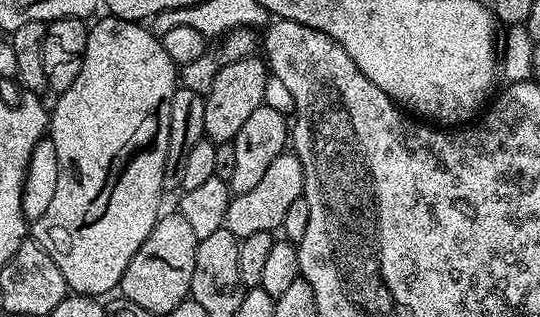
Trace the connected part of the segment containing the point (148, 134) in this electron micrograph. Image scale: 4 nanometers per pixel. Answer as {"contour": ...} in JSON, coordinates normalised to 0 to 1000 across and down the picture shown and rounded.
{"contour":[[[207,50],[193,54],[181,54],[178,60],[181,69],[165,82],[154,215],[146,215],[146,240],[139,240],[139,265],[131,265],[131,278],[111,287],[107,309],[113,312],[94,334],[87,423],[89,432],[98,432],[98,486],[106,495],[106,565],[98,574],[98,615],[93,618],[83,666],[70,681],[69,703],[63,713],[59,703],[57,713],[57,751],[93,801],[94,820],[102,826],[109,858],[115,861],[126,912],[139,927],[167,934],[189,934],[187,927],[198,924],[200,915],[215,918],[222,905],[228,858],[235,845],[235,833],[243,833],[243,808],[250,808],[250,795],[257,795],[265,757],[272,757],[280,719],[293,694],[294,666],[300,659],[300,653],[296,656],[298,612],[302,615],[306,599],[302,543],[309,492],[309,429],[317,391],[317,315],[331,268],[331,215],[317,189],[317,177],[309,177],[296,117],[285,107],[281,91],[270,88],[259,66],[239,66]]]}

